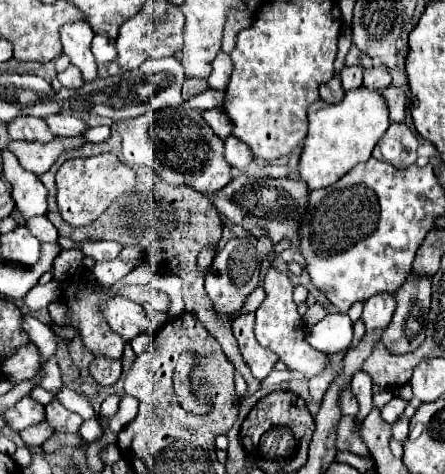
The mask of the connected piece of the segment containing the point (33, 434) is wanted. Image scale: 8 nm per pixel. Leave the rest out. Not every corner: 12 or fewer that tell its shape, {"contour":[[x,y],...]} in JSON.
{"contour":[[46,420],[19,432],[25,444],[42,446],[53,433]]}

